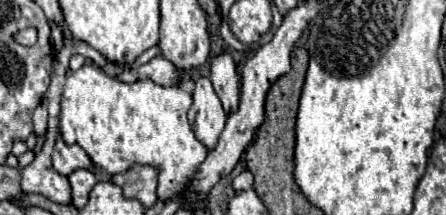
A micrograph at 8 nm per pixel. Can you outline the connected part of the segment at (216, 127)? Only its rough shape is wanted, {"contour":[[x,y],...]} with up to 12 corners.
{"contour":[[208,78],[196,80],[188,112],[196,138],[208,150],[226,112]]}

